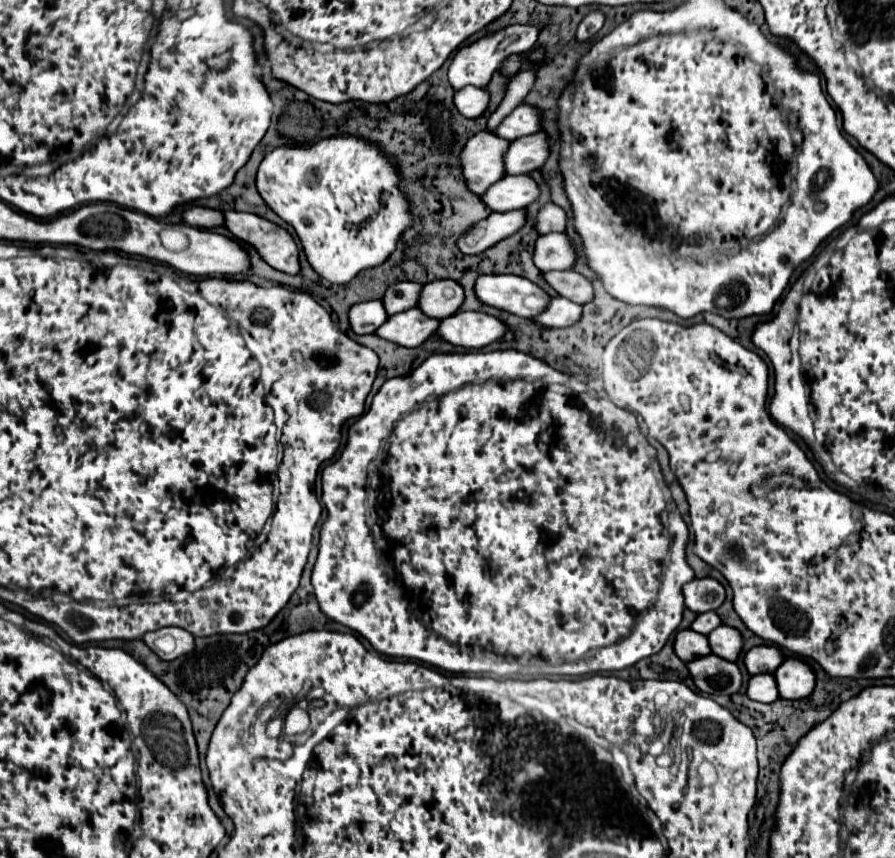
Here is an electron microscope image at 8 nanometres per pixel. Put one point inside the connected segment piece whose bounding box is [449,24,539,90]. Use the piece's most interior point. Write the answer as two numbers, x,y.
474,65

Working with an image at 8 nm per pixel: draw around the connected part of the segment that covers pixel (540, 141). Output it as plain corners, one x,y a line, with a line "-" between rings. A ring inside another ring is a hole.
535,132
531,136
523,136
509,144
503,166
505,176
517,176
517,174
529,174
545,164
549,156
549,142
543,132

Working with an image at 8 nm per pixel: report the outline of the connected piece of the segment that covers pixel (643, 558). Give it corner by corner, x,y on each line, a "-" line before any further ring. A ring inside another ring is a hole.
517,350
487,352
487,354
479,354
479,352
477,354
433,354
409,376
387,380
381,386
381,390
375,394
369,412
365,412
351,426
347,446
343,448
339,460
329,464
321,474
321,482
323,482
321,500
327,509
327,520
321,525
319,556
313,568
311,582
313,582
315,596
317,596
317,602
323,614
359,632
381,654
395,656
395,658
407,658
407,660
419,660
423,664
443,668
453,674
485,674
487,672
487,674
497,674
497,676
585,676
589,672
595,674
603,670
623,670
623,668
633,666
641,658
657,654
667,642
667,638
681,624
683,610
685,610
681,588
683,584
695,578
693,570
689,568
685,560
685,544
689,538
689,530
675,510
667,514
667,520
669,520
667,528
663,526
663,512
667,504
663,498
663,490
651,468
651,458
649,458
651,446
641,436
635,416
627,410
613,408
605,400
599,400
593,390
575,394
571,388
561,386
567,382
569,382
567,374
561,374
553,370
551,366
547,366
545,362
529,354
517,352
-
371,532
381,532
381,544
389,544
391,564
383,564
381,558
375,558
375,542
371,538

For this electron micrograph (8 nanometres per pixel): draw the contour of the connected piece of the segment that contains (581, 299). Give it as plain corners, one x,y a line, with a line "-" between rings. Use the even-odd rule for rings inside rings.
573,270
545,272
543,278
559,296
573,300
575,304
587,304
587,300
591,300
591,296
593,296
591,282

